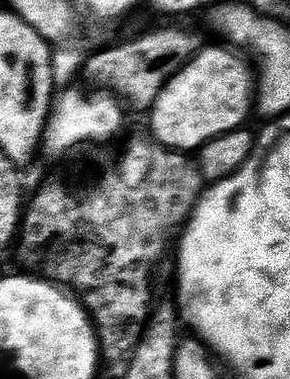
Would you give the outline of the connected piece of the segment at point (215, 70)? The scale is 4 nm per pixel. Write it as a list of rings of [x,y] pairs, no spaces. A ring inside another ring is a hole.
[[[199,49],[198,53],[166,82],[154,105],[148,111],[150,126],[154,129],[152,138],[157,145],[165,146],[167,150],[179,152],[201,151],[205,142],[211,142],[221,134],[227,134],[239,129],[242,122],[252,114],[252,70],[234,54],[226,50]]]

